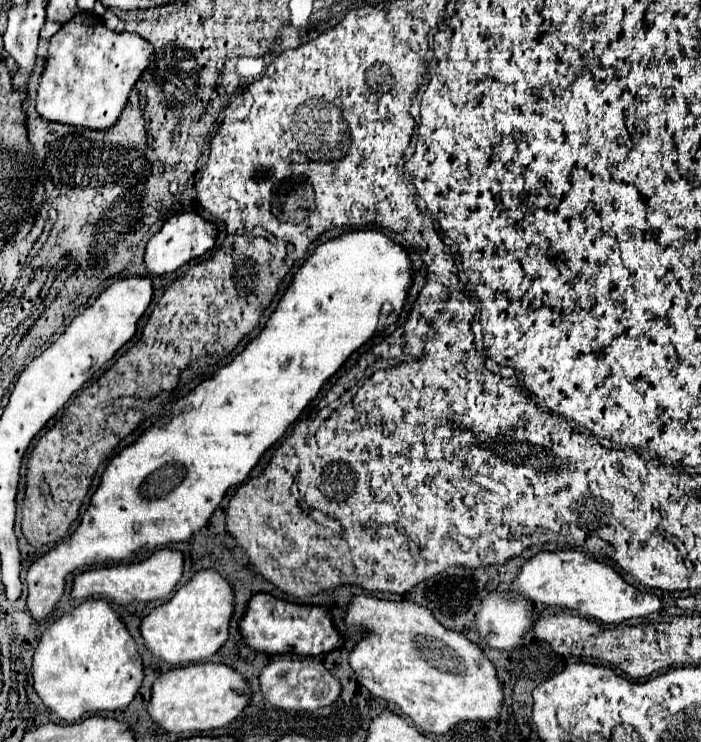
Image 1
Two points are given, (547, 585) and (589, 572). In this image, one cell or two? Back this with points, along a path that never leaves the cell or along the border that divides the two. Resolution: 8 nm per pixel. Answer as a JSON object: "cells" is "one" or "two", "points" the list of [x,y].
{"cells":"one","points":[[568,584]]}

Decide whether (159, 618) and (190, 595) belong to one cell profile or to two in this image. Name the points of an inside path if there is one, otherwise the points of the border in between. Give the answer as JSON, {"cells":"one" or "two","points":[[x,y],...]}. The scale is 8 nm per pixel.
{"cells":"one","points":[[178,624]]}

